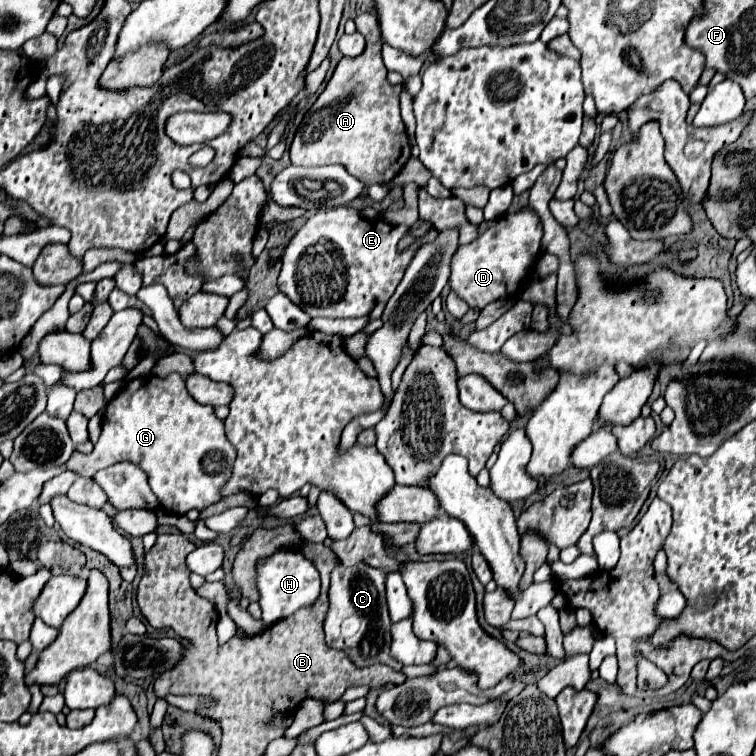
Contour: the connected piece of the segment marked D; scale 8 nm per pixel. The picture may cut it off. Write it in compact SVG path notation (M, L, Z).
M533 210L505 214L495 224L491 224L477 240L457 246L451 258L451 292L465 300L471 308L479 310L485 308L489 302L511 298L513 288L521 286L521 276L525 276L537 264L537 258L541 254L541 236L543 226Z

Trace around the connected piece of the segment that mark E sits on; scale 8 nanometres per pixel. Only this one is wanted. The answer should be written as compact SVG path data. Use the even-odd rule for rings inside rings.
M339 206L331 210L317 212L311 216L305 226L293 236L291 244L285 250L283 256L283 268L279 276L279 290L297 304L303 312L307 312L311 318L327 316L327 318L361 318L367 316L377 304L387 304L387 300L393 296L397 284L401 282L401 276L415 252L415 248L409 248L409 252L397 254L397 244L401 236L405 234L407 226L391 226L385 220L365 220L359 216L359 212L353 206Z

